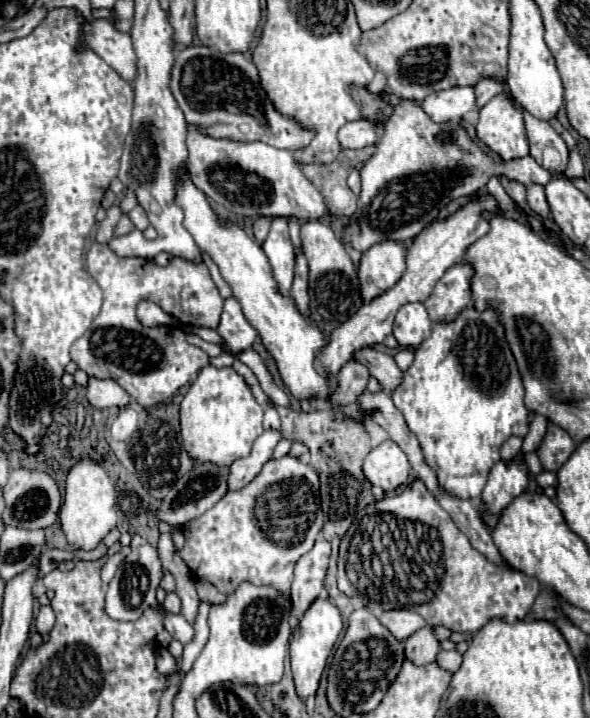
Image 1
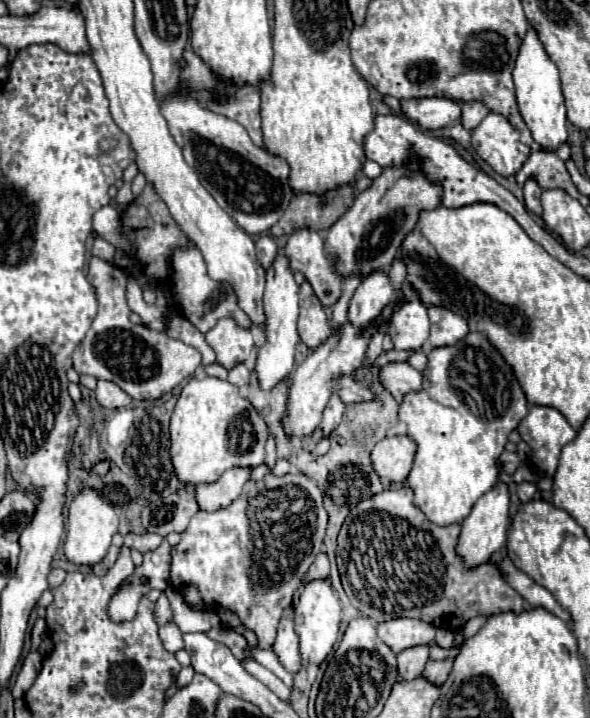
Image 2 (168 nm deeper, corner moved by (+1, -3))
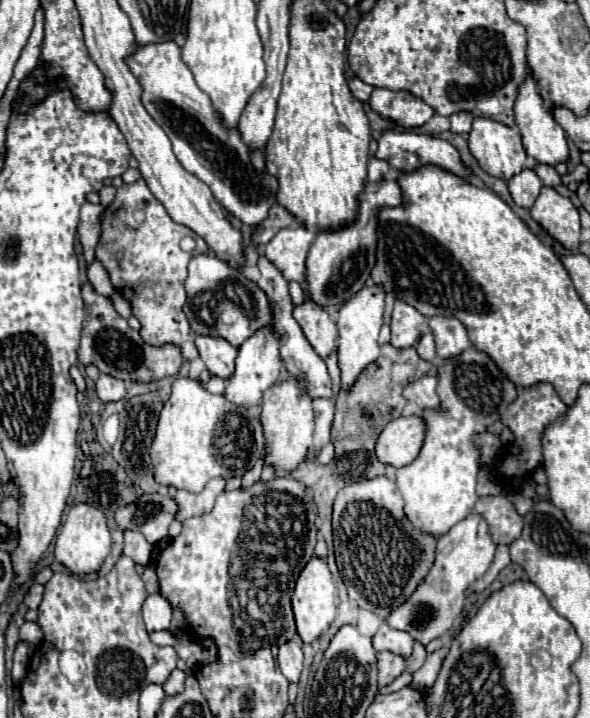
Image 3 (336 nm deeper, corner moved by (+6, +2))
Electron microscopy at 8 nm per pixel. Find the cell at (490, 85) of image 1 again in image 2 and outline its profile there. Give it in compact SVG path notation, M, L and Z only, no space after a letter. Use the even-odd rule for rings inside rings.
M468 101L462 105L462 125L466 129L474 129L488 113L490 109L482 101Z

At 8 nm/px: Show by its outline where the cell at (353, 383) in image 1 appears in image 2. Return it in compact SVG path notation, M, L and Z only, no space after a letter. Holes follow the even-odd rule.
M332 395L332 399L328 401L326 409L324 409L324 415L322 415L322 431L324 431L324 437L328 437L332 433L332 429L338 427L338 423L342 421L342 413L344 413L344 403L342 399L338 399L338 395Z

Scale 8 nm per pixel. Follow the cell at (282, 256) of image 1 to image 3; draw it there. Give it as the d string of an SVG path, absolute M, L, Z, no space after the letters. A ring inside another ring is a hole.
M269 328L257 330L247 342L243 342L243 346L239 348L239 354L235 358L235 374L229 378L227 388L223 392L225 398L229 398L229 402L239 404L239 406L255 406L259 404L263 392L275 384L279 370L281 370L281 356L279 356L279 336L275 332L271 332Z

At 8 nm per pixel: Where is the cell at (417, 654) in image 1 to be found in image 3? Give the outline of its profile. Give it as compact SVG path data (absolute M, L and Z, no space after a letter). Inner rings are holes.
M391 652L377 654L377 680L379 686L391 684L399 674L405 672L405 660Z

